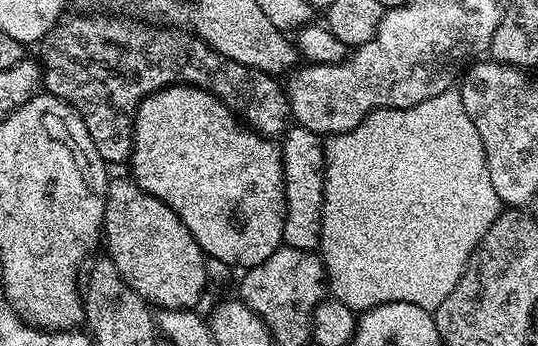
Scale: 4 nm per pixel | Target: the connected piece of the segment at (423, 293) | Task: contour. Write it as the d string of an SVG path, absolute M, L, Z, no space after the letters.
M451 88L440 92L440 96L432 96L432 100L424 100L424 104L416 104L412 108L396 108L395 110L373 110L356 128L343 134L332 134L325 139L326 175L324 176L324 208L322 209L322 227L320 236L322 244L320 253L322 263L326 265L328 290L340 304L348 304L355 312L371 310L380 304L416 304L420 308L433 311L441 304L444 296L456 288L460 276L466 270L472 252L480 244L484 232L498 219L500 203L496 196L496 188L492 188L492 176L488 176L488 160L484 156L484 144L480 144L480 132L476 132L476 124L468 120L468 112L464 112L464 100L461 89Z

